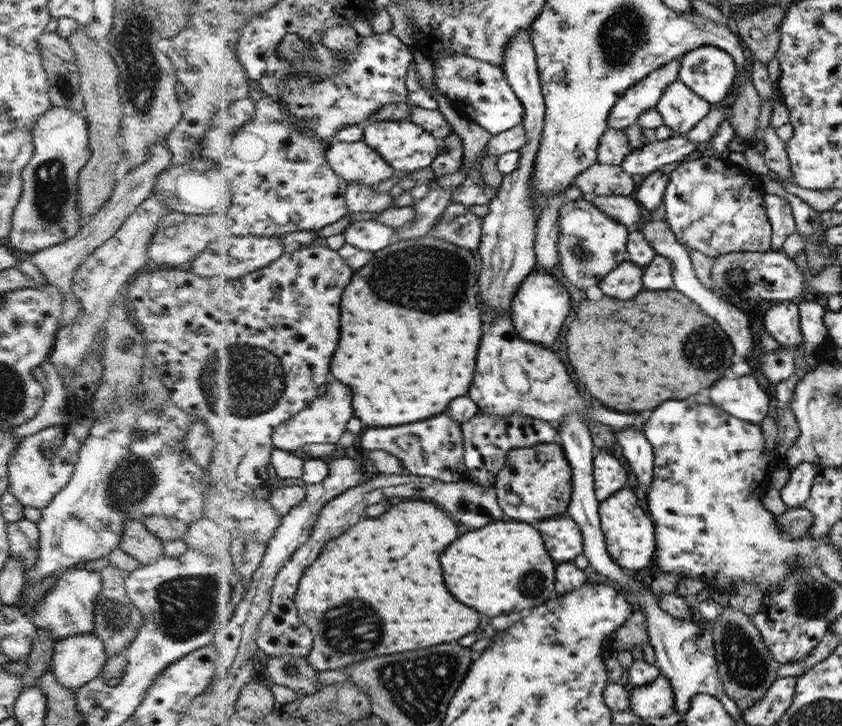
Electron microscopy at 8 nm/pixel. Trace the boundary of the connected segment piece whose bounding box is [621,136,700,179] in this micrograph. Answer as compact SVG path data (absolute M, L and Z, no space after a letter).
M685 136L647 142L644 147L632 149L621 164L622 170L637 179L659 170L664 164L680 162L684 156L697 154L700 146Z

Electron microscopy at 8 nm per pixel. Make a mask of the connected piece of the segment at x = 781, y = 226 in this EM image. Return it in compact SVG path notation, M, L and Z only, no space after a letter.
M766 193L765 201L773 227L772 250L783 252L782 244L797 228L793 210L790 203L777 194Z

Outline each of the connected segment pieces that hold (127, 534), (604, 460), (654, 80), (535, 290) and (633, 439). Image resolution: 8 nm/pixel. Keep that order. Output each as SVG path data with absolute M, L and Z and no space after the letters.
M140 519L126 522L119 547L142 565L164 556L163 542L156 538Z
M600 454L594 458L594 476L600 502L621 491L628 480L628 472L622 462L610 454Z
M676 58L651 72L638 83L634 83L618 100L609 116L609 128L626 129L637 122L643 112L656 108L665 88L678 80L681 58Z
M535 268L517 288L510 308L518 337L524 341L530 341L530 343L543 344L543 346L554 344L554 340L558 338L558 332L564 326L564 320L568 318L568 314L572 310L568 292L560 286L560 282L552 272L535 270Z
M626 427L626 430L616 433L615 437L640 485L650 488L653 479L653 448L646 436L643 432Z

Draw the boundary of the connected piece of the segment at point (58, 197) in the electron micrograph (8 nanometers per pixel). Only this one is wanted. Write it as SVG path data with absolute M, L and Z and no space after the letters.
M52 106L36 121L33 128L33 155L23 168L23 191L12 215L9 242L20 255L29 255L56 246L56 244L76 236L81 229L79 215L79 172L91 157L87 119L78 111L66 107Z

